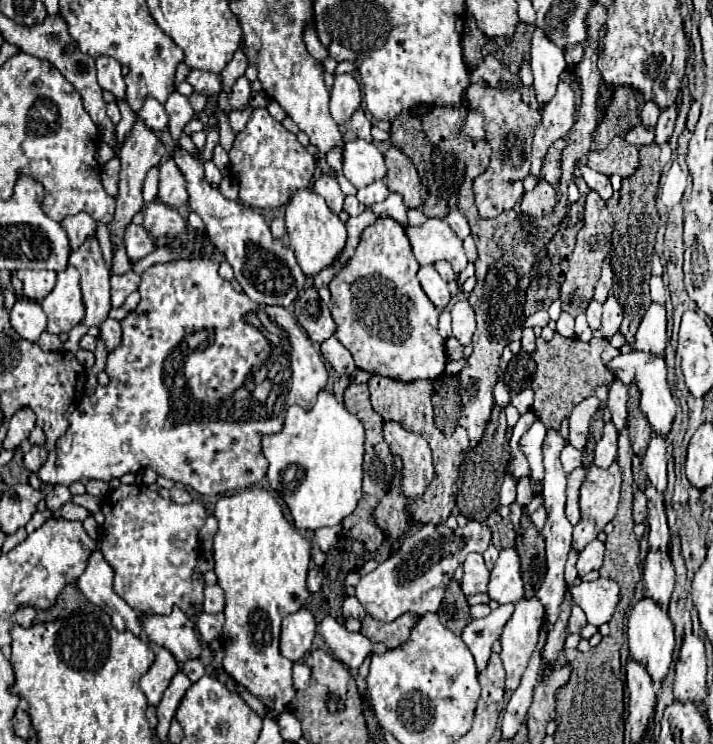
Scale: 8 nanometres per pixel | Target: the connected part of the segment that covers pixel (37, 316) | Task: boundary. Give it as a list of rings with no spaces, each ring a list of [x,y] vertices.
[[[16,301],[10,309],[10,323],[22,339],[36,343],[46,329],[46,315],[38,301]]]

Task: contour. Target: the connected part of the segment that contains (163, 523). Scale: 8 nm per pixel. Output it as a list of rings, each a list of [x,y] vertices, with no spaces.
[[[120,485],[104,501],[106,521],[102,525],[100,549],[104,551],[106,561],[114,569],[114,591],[138,613],[160,613],[168,615],[172,605],[178,605],[186,615],[202,613],[202,591],[204,581],[194,575],[196,559],[200,555],[198,531],[206,521],[206,511],[200,501],[188,505],[178,505],[174,501],[162,499],[156,491],[150,491],[146,485]]]

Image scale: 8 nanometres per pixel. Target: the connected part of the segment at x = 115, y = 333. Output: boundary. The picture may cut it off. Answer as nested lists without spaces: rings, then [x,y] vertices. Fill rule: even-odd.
[[[106,319],[102,325],[100,325],[100,335],[106,343],[106,349],[108,351],[114,351],[120,341],[122,341],[122,327],[120,327],[120,321],[116,319]]]

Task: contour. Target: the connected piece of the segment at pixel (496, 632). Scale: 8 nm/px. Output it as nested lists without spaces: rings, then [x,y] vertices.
[[[500,605],[498,609],[494,609],[488,617],[482,619],[474,619],[462,633],[462,641],[468,645],[468,649],[472,651],[474,659],[476,659],[476,667],[478,673],[482,673],[486,669],[486,663],[490,659],[492,653],[492,645],[494,641],[500,639],[502,629],[506,625],[506,621],[510,619],[514,607],[512,605]]]

